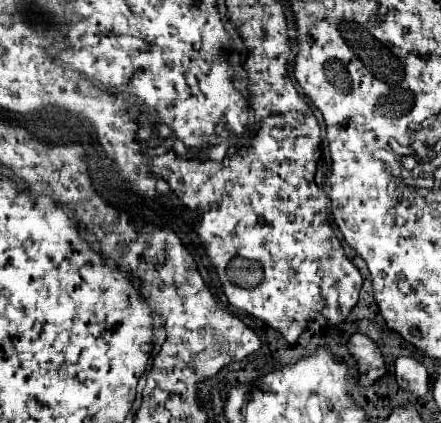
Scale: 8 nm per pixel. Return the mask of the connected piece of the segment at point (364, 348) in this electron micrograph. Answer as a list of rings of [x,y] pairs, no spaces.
[[[353,334],[347,342],[347,348],[359,368],[359,384],[361,386],[369,386],[385,374],[383,356],[371,338],[367,338],[365,334]]]

